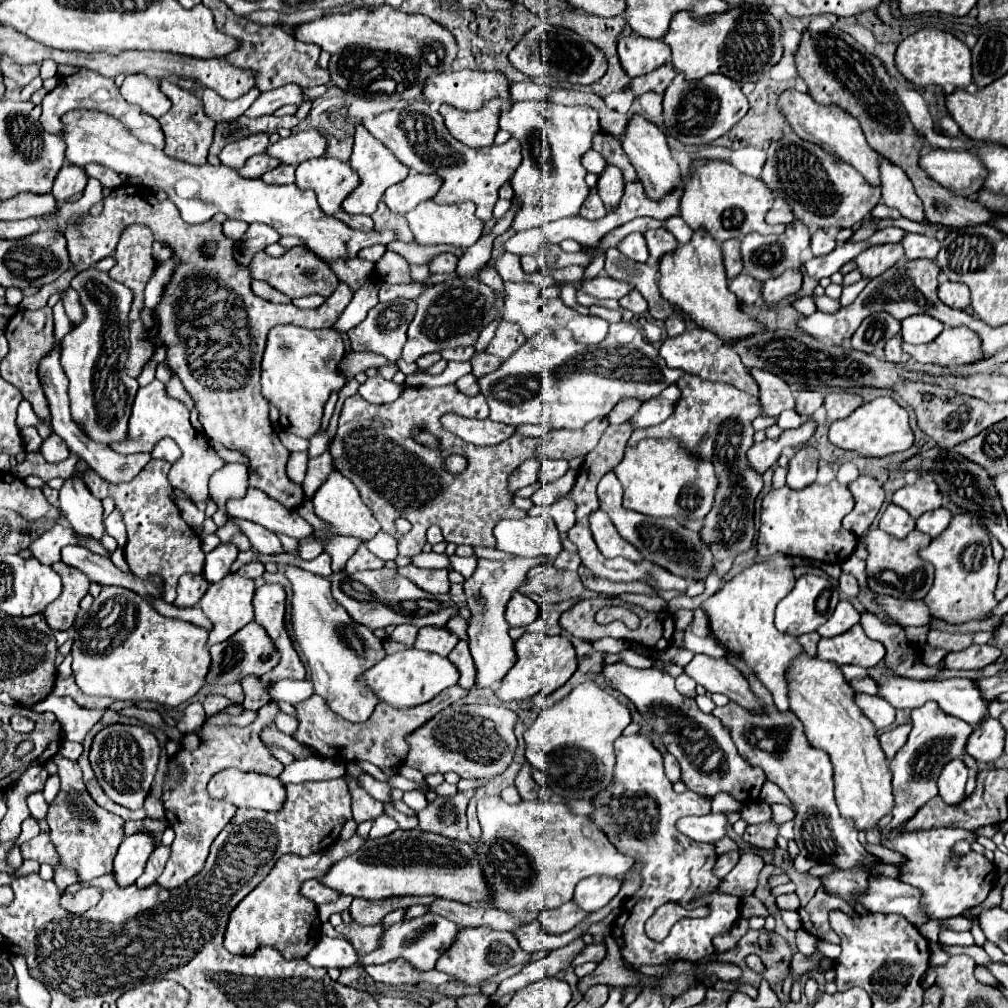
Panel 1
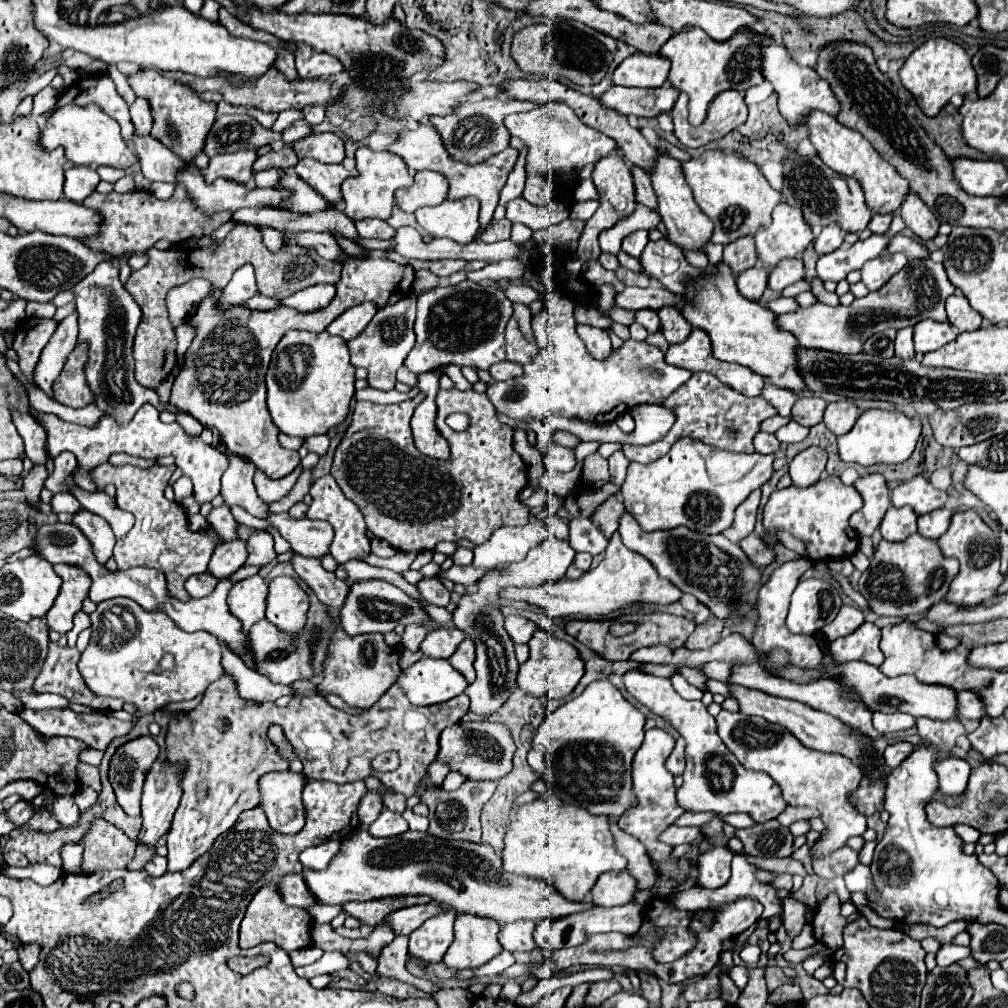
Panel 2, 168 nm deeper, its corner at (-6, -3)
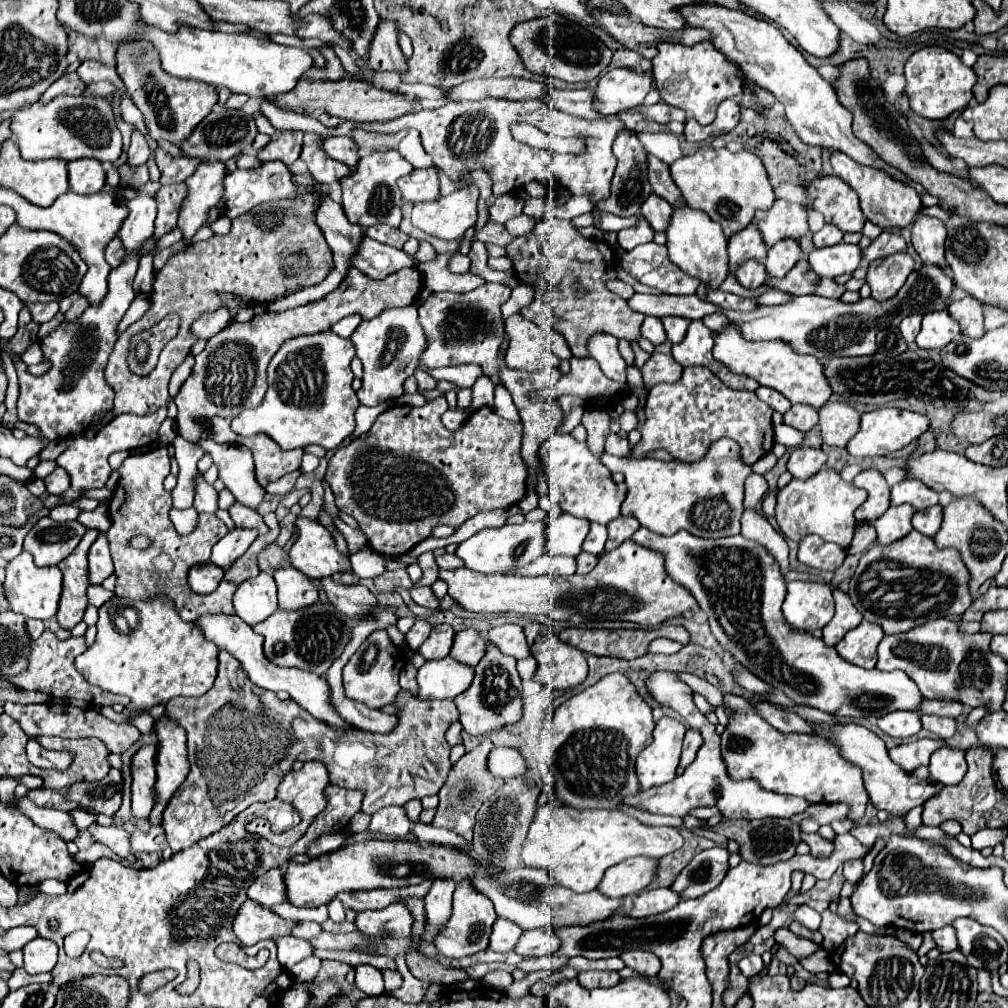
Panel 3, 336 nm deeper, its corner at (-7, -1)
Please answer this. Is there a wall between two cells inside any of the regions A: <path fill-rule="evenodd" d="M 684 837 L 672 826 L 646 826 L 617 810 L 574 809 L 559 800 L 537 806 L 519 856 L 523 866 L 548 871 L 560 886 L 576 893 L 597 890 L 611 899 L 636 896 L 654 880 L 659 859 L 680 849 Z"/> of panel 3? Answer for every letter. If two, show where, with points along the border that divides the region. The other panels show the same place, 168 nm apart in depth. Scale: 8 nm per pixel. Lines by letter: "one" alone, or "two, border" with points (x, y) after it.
A: two, border (658, 860), (643, 855), (625, 858), (612, 865), (603, 874), (597, 884), (597, 889)

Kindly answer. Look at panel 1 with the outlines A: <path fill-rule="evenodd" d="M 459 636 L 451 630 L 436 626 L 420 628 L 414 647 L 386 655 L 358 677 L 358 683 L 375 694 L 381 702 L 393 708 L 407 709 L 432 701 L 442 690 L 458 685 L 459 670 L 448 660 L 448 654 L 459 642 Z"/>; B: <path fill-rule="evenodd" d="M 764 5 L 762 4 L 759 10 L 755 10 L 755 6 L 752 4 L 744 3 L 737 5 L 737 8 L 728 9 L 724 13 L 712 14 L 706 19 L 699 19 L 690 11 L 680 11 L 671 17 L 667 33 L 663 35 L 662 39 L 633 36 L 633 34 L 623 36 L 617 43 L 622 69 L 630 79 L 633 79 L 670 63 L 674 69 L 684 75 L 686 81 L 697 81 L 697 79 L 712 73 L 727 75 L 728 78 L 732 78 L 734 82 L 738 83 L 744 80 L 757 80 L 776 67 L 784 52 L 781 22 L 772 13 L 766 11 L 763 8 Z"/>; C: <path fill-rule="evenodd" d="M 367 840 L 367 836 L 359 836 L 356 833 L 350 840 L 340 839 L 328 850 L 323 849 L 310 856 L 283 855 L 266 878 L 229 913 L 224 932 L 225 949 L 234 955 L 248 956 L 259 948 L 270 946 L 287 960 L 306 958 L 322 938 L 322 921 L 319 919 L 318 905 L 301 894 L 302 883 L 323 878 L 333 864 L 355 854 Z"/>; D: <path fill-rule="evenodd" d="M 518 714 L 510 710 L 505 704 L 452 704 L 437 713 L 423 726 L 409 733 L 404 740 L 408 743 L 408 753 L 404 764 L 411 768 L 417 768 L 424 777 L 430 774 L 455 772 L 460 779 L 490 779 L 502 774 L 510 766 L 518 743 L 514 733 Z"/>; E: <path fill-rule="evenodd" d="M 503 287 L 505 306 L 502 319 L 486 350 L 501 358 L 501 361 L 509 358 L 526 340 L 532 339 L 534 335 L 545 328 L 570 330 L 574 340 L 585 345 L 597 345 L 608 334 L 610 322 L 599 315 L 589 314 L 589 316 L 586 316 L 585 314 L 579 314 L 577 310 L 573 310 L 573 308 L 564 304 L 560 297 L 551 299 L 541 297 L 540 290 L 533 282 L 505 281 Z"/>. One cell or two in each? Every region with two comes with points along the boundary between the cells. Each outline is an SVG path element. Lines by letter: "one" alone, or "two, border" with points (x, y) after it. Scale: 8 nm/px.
A: two, border (414, 647), (433, 651), (447, 657)
B: two, border (662, 38), (669, 47), (670, 62)
C: one
D: one
E: two, border (501, 319), (514, 323), (526, 339)

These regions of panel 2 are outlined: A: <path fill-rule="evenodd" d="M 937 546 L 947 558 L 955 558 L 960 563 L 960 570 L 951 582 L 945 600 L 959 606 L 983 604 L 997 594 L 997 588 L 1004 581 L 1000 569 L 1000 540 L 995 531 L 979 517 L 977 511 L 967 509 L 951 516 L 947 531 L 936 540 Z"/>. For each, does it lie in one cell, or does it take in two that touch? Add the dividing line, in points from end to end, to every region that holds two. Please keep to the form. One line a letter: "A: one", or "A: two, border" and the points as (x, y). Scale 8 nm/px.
A: one

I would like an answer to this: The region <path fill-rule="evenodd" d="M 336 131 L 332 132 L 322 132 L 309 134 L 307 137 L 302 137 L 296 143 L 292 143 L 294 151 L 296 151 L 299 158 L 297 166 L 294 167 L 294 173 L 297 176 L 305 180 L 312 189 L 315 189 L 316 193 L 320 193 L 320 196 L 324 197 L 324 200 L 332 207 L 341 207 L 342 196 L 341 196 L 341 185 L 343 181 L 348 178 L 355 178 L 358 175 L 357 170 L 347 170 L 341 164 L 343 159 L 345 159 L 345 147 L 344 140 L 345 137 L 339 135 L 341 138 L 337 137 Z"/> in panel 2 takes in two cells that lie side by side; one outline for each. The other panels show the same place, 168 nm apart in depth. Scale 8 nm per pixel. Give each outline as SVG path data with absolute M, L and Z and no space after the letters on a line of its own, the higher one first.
M336 131L322 132L309 134L307 137L302 137L296 143L292 143L294 151L296 151L298 158L316 159L321 163L327 164L341 164L345 159L345 137L339 135L337 137Z
M307 157L299 158L293 170L332 207L341 207L343 181L358 175L357 170L347 170L342 164L321 163Z

